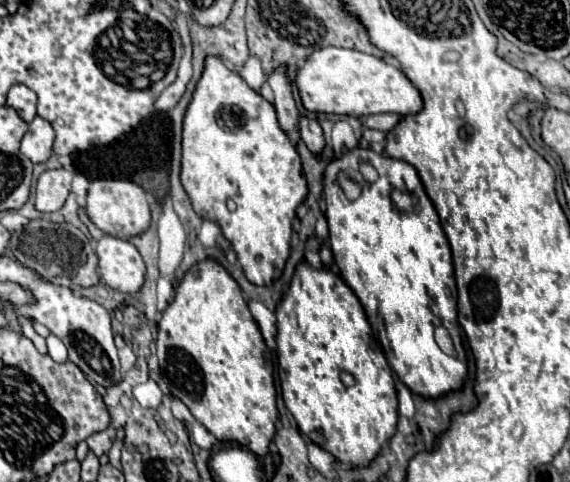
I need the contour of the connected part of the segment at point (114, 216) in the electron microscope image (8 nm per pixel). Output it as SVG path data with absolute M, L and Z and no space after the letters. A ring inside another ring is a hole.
M95 179L87 191L87 205L85 211L89 219L105 233L129 239L133 235L143 233L151 223L151 209L147 193L133 181L125 179Z

